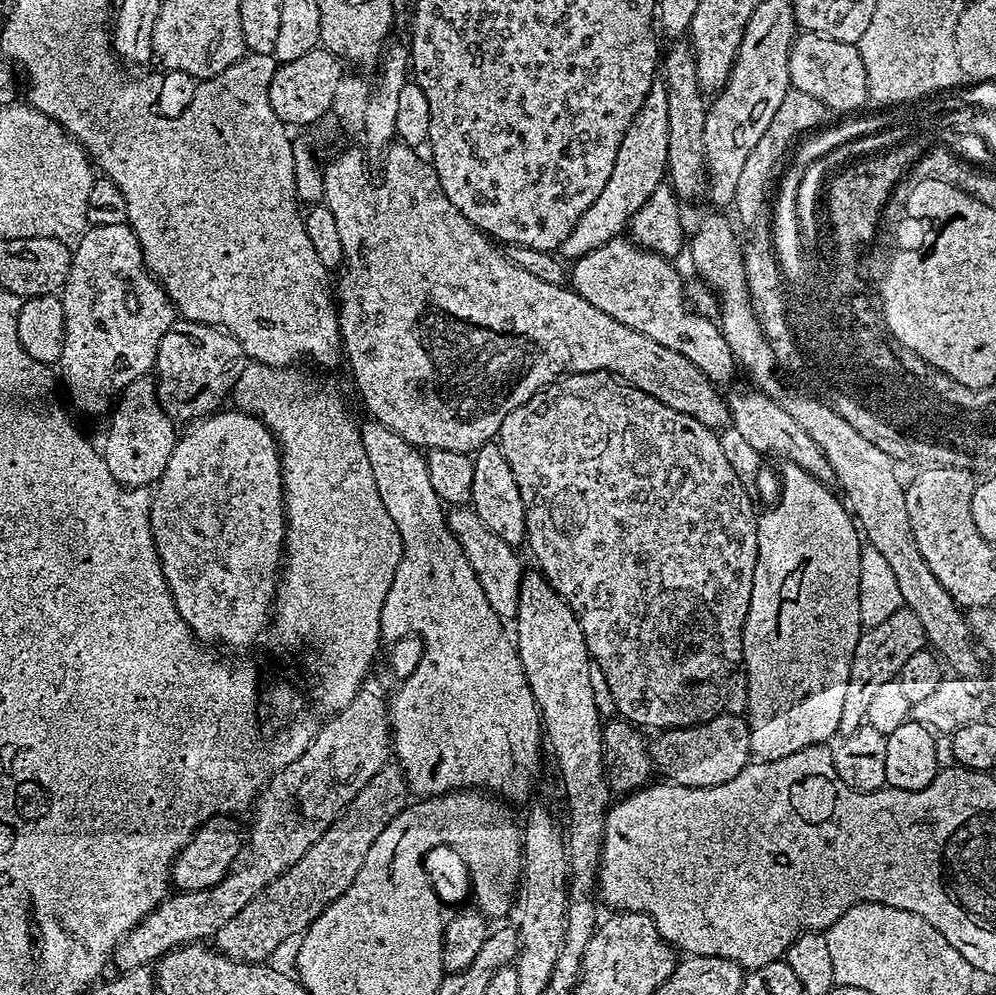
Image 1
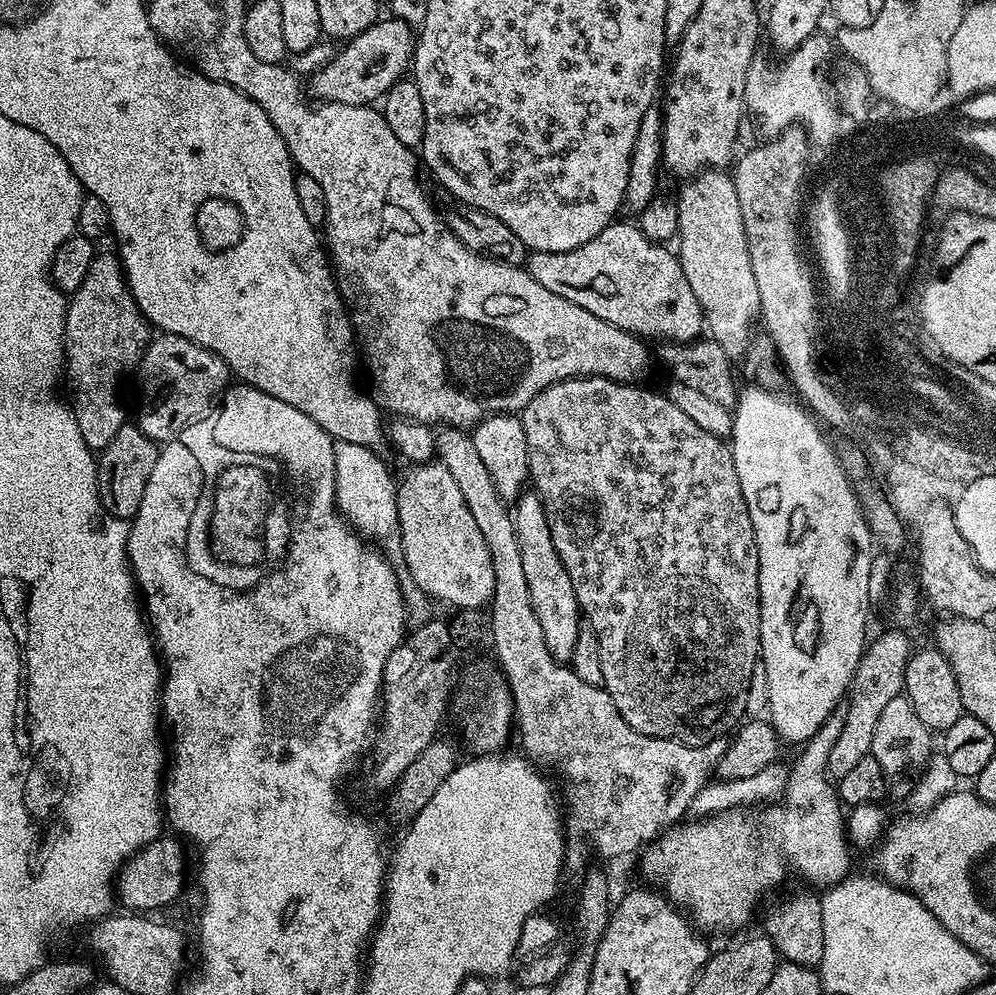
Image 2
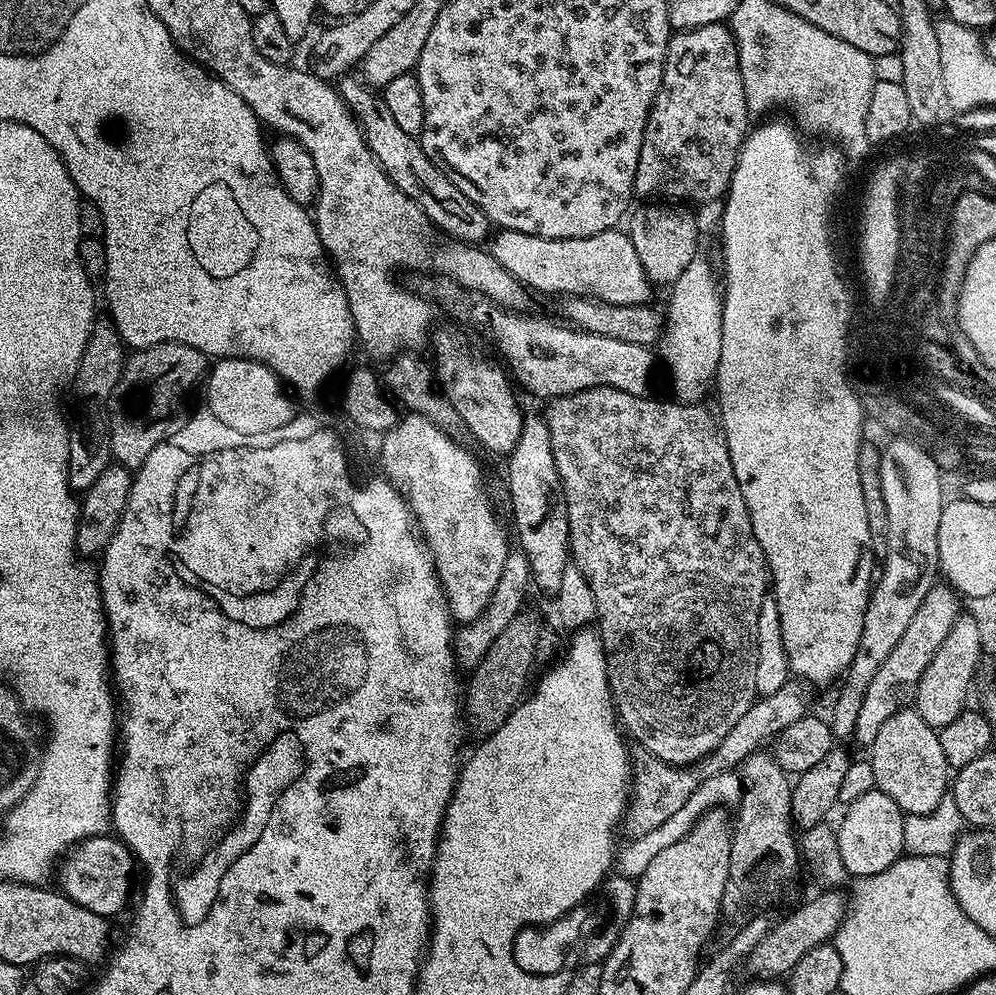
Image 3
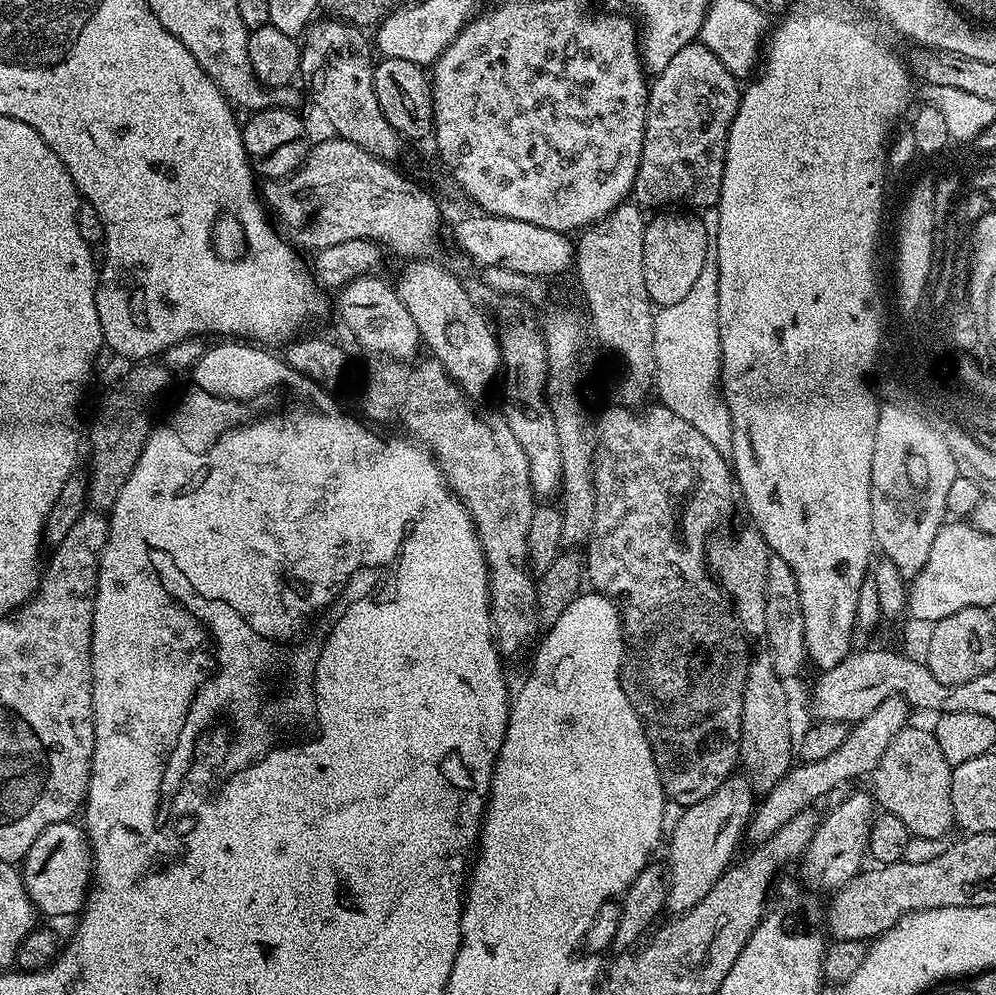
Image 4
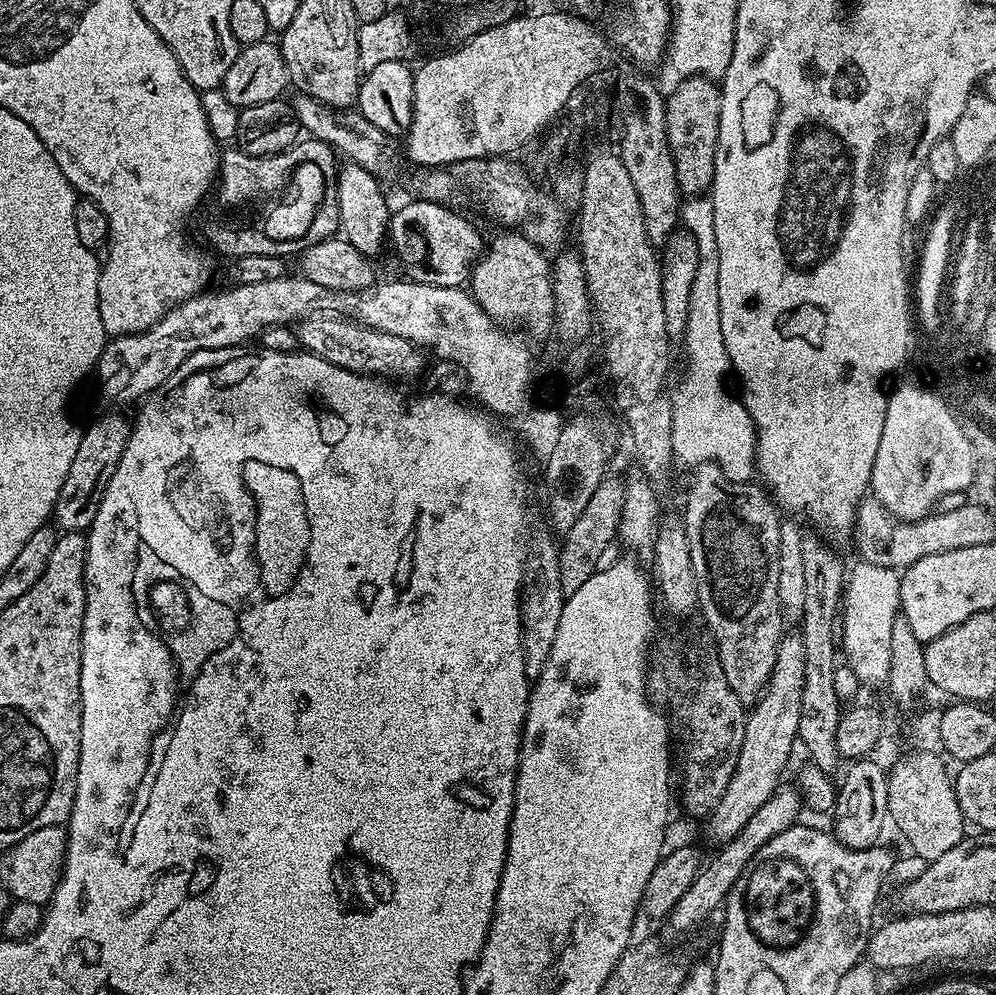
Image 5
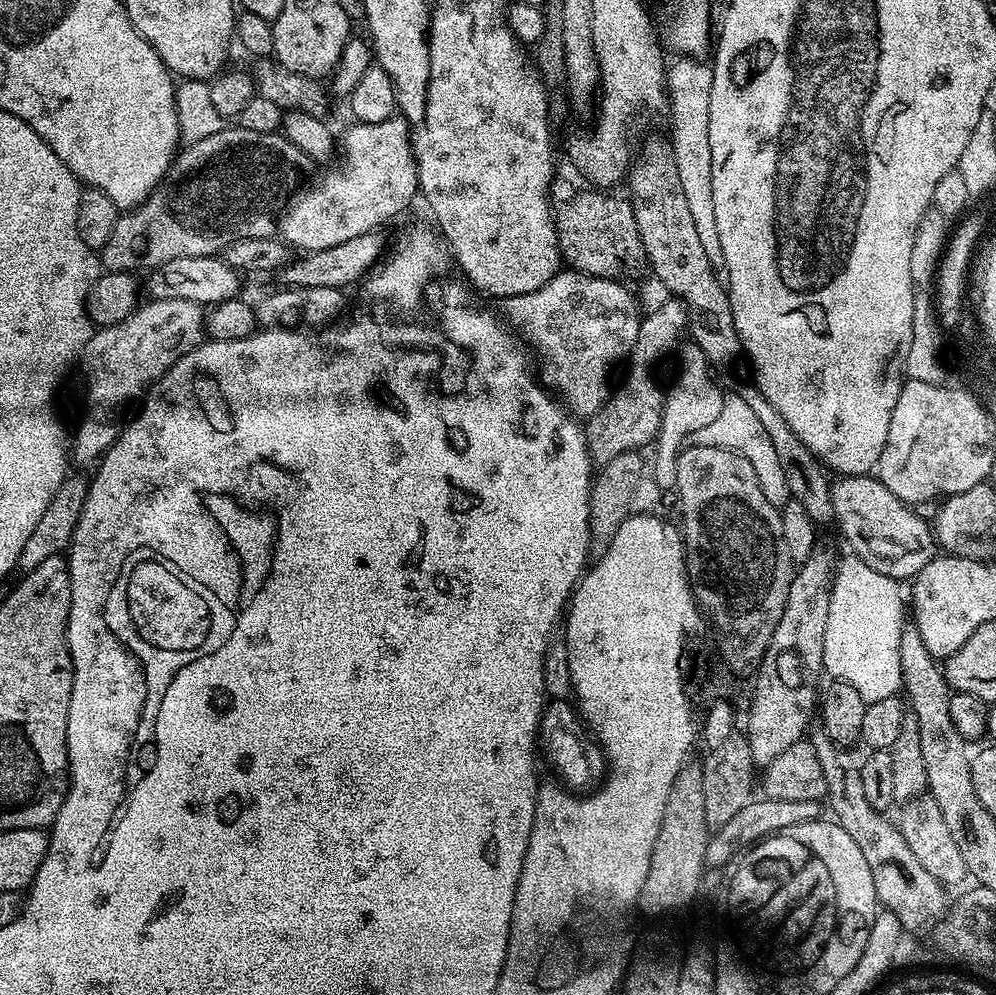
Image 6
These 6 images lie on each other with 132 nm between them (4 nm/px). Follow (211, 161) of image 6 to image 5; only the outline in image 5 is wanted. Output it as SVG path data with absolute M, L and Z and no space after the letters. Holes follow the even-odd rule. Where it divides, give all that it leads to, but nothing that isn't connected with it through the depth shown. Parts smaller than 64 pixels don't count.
M311 138L301 139L299 142L289 146L286 150L277 152L274 156L255 156L254 154L246 154L238 146L232 146L232 149L221 155L220 166L218 169L218 179L214 184L214 191L211 193L210 199L207 201L206 207L203 209L204 221L201 222L200 228L204 231L204 236L227 258L235 258L237 256L278 256L281 258L289 258L288 256L298 254L304 249L309 248L311 244L317 244L323 240L333 239L337 235L340 226L340 215L338 214L338 206L336 205L336 174L338 171L337 153L328 144L324 144L320 140Z

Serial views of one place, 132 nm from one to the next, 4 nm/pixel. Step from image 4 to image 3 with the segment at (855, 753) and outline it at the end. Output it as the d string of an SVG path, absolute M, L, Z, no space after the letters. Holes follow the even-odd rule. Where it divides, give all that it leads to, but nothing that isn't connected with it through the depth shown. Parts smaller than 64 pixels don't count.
M944 582L932 585L930 594L926 594L922 606L918 606L917 612L914 613L914 619L907 624L906 634L902 634L902 638L894 646L894 651L887 656L886 662L878 666L878 674L874 674L870 686L866 686L866 698L862 698L862 711L858 714L854 740L864 746L870 746L884 723L915 701L923 671L962 613L960 603L962 600L955 588Z

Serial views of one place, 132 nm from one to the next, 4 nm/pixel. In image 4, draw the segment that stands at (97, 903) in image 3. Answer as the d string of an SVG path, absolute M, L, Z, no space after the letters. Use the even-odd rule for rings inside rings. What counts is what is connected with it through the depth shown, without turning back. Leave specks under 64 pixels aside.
M63 820L54 826L46 826L34 846L24 855L22 875L28 897L37 913L48 916L72 916L84 907L92 882L92 847L88 845L88 834L79 823Z

